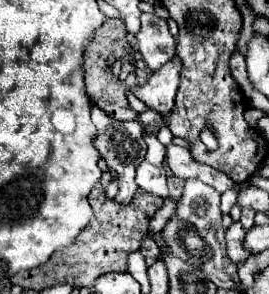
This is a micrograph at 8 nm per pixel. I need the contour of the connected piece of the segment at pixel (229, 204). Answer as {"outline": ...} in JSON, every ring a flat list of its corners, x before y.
{"outline":[[227,190,221,194,221,212,229,214,229,210,235,206,237,202,237,190]]}

